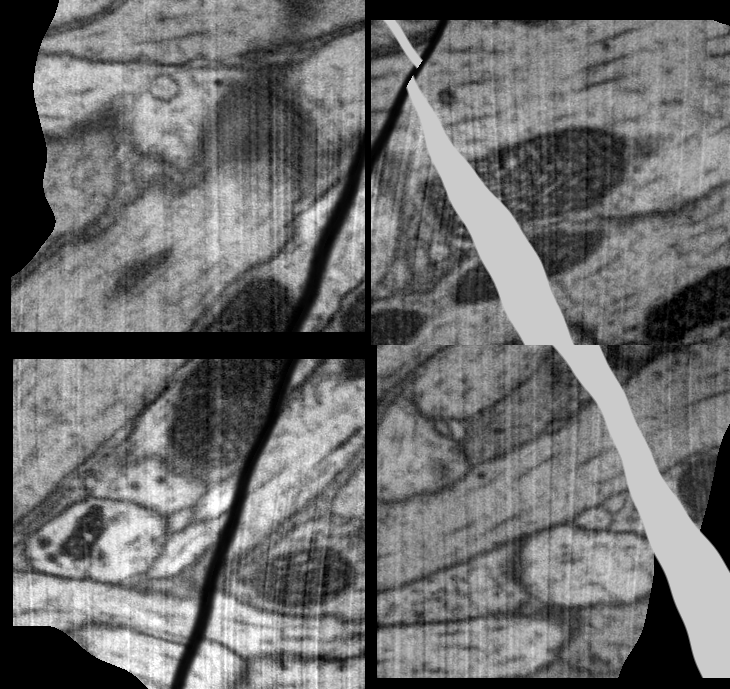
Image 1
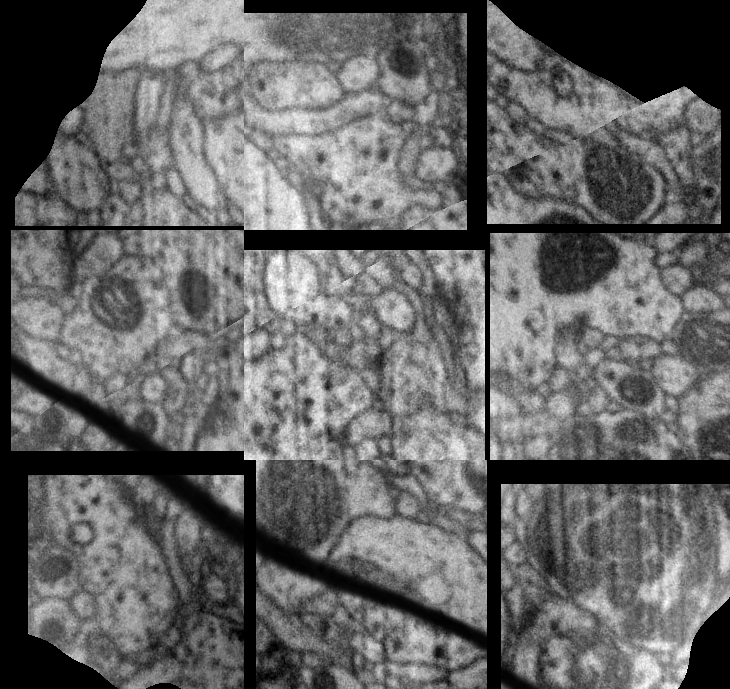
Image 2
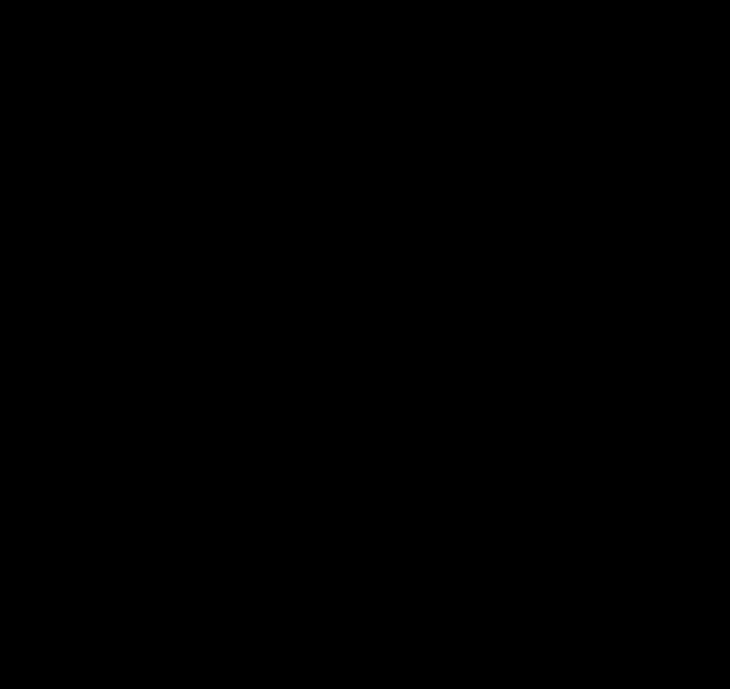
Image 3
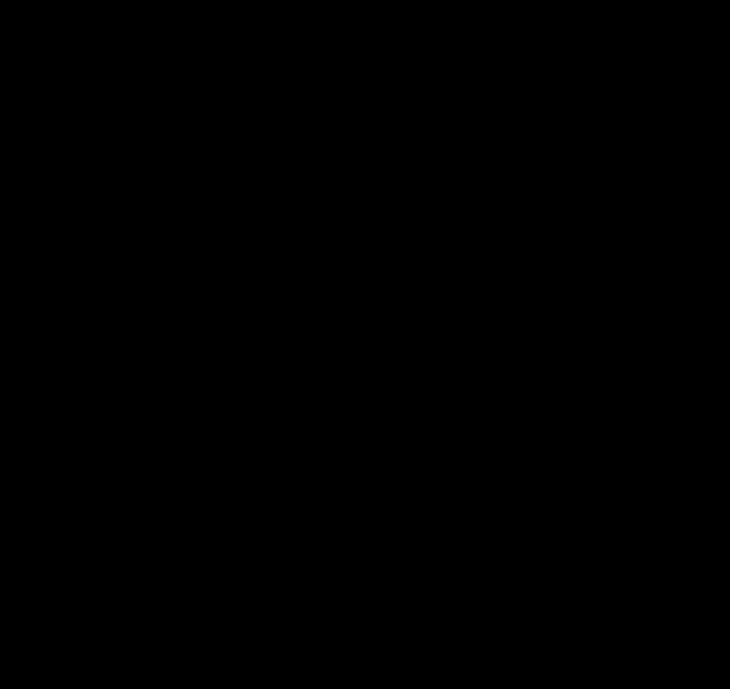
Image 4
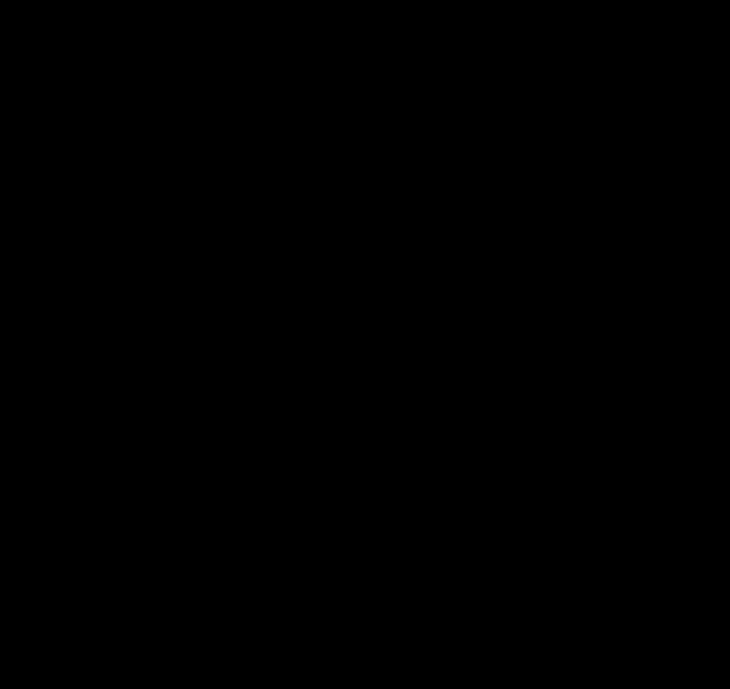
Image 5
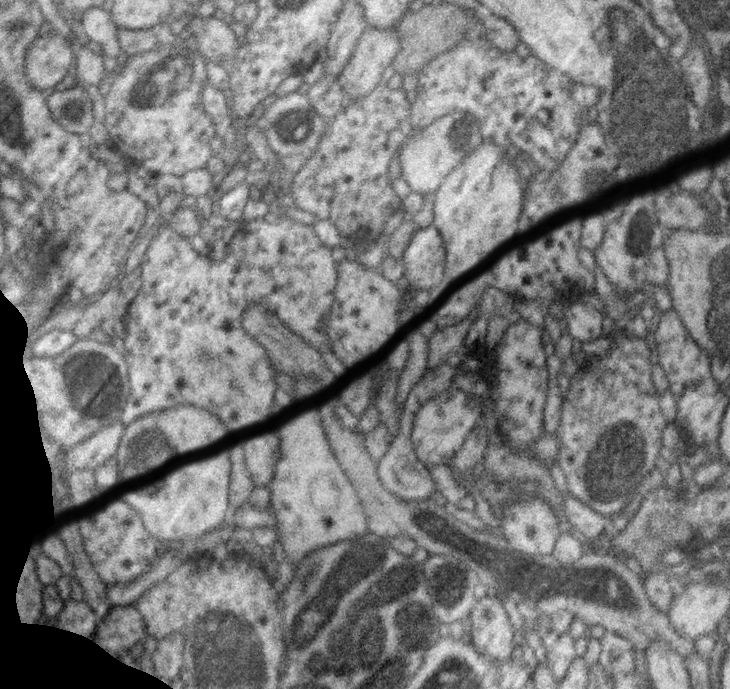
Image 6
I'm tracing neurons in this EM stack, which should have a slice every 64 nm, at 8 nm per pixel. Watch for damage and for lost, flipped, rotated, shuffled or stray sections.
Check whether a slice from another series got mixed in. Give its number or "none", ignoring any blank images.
1

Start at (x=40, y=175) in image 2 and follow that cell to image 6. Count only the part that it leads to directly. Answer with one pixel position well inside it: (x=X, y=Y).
(x=353, y=22)

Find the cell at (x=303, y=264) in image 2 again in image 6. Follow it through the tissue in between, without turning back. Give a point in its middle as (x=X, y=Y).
(x=424, y=265)

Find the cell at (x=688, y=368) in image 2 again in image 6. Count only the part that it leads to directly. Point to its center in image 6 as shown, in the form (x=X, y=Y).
(x=491, y=632)

